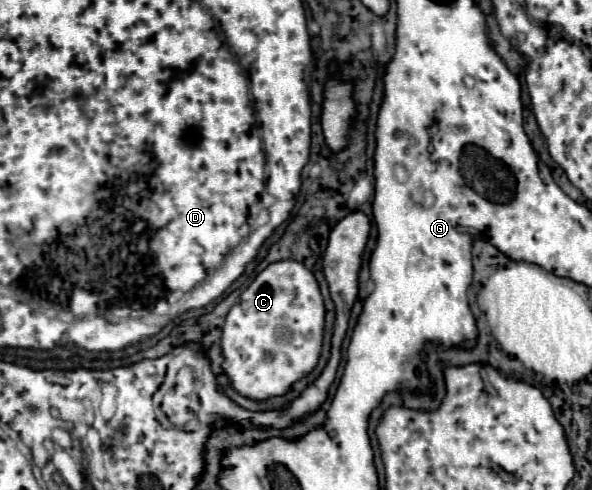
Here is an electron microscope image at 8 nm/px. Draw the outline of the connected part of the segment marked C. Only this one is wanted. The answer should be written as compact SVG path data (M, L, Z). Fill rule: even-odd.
M293 259L269 263L241 293L239 303L231 307L227 321L223 325L221 337L221 349L225 355L223 369L231 377L233 387L241 395L253 399L267 399L271 395L285 393L291 387L291 383L299 381L305 373L309 373L317 365L323 341L323 325L325 325L325 305L313 273L305 269L303 263Z

